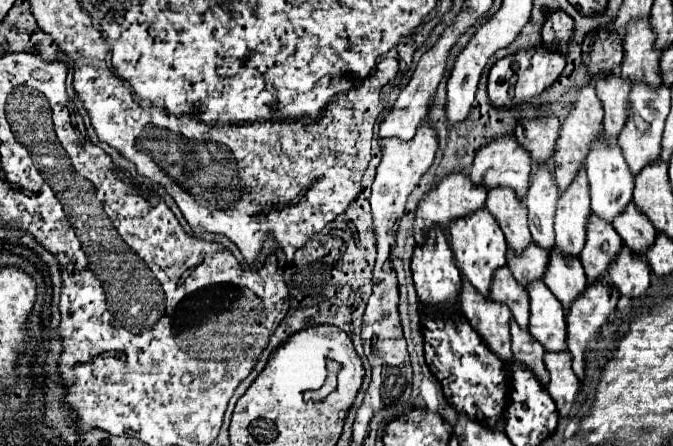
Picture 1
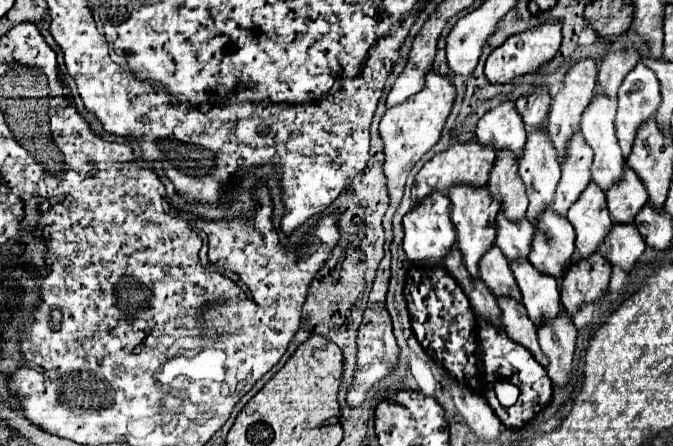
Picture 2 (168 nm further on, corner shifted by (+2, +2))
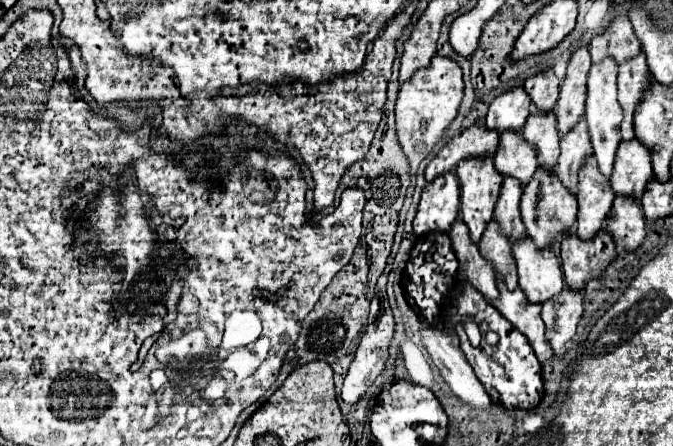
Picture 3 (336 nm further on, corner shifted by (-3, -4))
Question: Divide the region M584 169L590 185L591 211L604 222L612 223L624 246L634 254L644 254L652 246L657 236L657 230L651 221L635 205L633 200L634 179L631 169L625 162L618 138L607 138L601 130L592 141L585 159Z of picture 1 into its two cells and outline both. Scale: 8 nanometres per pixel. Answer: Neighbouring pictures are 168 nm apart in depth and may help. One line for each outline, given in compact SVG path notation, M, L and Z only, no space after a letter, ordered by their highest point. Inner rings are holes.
M601 130L591 143L584 169L590 185L591 211L604 222L614 222L633 200L635 179L631 169L627 166L627 162L625 162L621 146L618 144L618 138L607 138L604 130Z
M631 202L622 214L612 222L624 246L634 254L644 254L652 246L657 236L657 230L643 212Z

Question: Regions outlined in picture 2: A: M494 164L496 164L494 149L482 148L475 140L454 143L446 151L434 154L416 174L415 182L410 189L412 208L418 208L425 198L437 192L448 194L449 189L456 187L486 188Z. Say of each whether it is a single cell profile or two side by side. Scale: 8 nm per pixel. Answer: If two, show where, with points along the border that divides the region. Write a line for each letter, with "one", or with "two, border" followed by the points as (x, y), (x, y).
A: one

